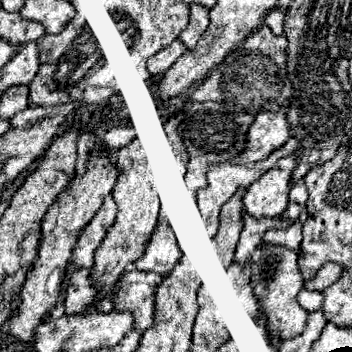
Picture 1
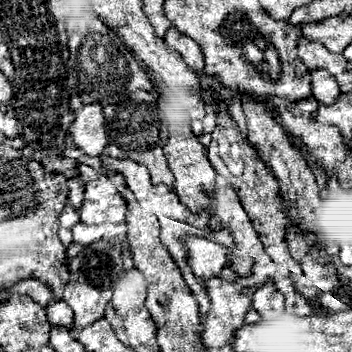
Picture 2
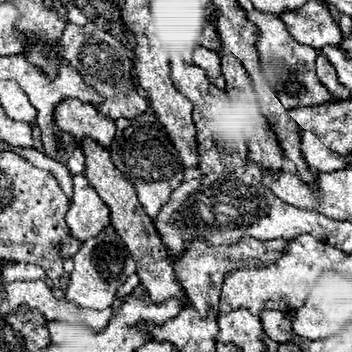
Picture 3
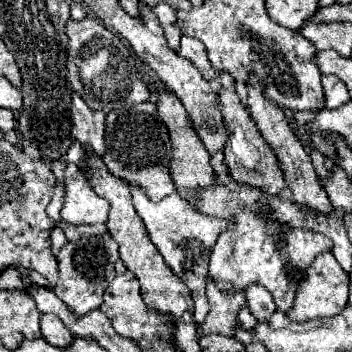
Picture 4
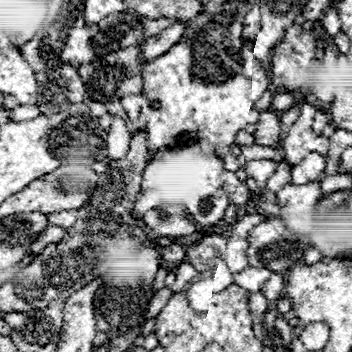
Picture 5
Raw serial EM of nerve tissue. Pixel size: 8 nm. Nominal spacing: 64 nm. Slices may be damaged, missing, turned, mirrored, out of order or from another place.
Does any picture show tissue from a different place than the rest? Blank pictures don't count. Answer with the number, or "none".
5

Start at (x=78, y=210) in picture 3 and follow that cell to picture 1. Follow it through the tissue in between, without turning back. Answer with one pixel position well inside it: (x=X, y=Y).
(x=268, y=196)

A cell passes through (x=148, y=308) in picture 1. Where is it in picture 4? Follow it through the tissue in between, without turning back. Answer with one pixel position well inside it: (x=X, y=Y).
(x=223, y=319)

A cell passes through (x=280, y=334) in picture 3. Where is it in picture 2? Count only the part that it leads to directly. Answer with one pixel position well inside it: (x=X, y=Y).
(x=272, y=305)

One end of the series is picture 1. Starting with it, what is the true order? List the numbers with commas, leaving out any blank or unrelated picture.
1, 2, 4, 3

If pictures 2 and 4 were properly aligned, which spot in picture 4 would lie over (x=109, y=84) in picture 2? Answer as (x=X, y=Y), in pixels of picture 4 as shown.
(x=114, y=95)

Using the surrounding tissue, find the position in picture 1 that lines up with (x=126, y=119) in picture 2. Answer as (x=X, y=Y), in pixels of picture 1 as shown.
(x=230, y=128)

